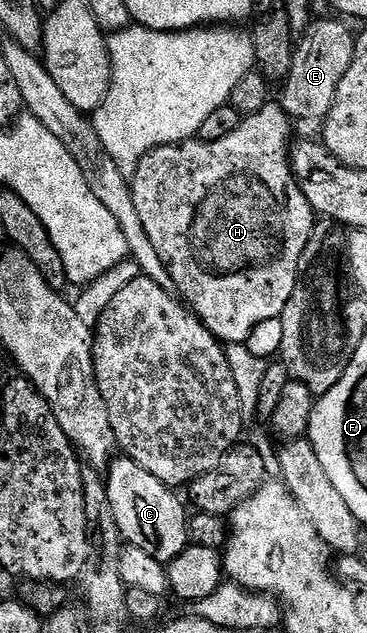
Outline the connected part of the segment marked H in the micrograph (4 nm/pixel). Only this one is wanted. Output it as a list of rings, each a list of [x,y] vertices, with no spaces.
[[[270,103],[263,107],[261,113],[241,120],[239,127],[235,127],[235,131],[231,131],[231,135],[223,135],[223,139],[214,141],[190,139],[174,145],[155,146],[147,155],[143,155],[143,159],[131,173],[135,211],[139,211],[139,220],[142,221],[143,228],[147,231],[147,239],[151,239],[151,244],[155,246],[159,259],[163,259],[163,263],[169,269],[173,280],[173,289],[179,294],[180,300],[201,318],[201,322],[222,343],[248,342],[251,331],[255,331],[255,327],[259,327],[259,323],[280,317],[282,311],[287,307],[287,299],[291,299],[291,291],[295,291],[297,286],[299,259],[303,255],[303,247],[307,247],[307,239],[311,239],[315,214],[311,203],[307,203],[307,195],[303,195],[303,191],[295,179],[293,168],[289,166],[291,152],[289,125],[291,125],[291,119],[281,109],[280,104]]]

